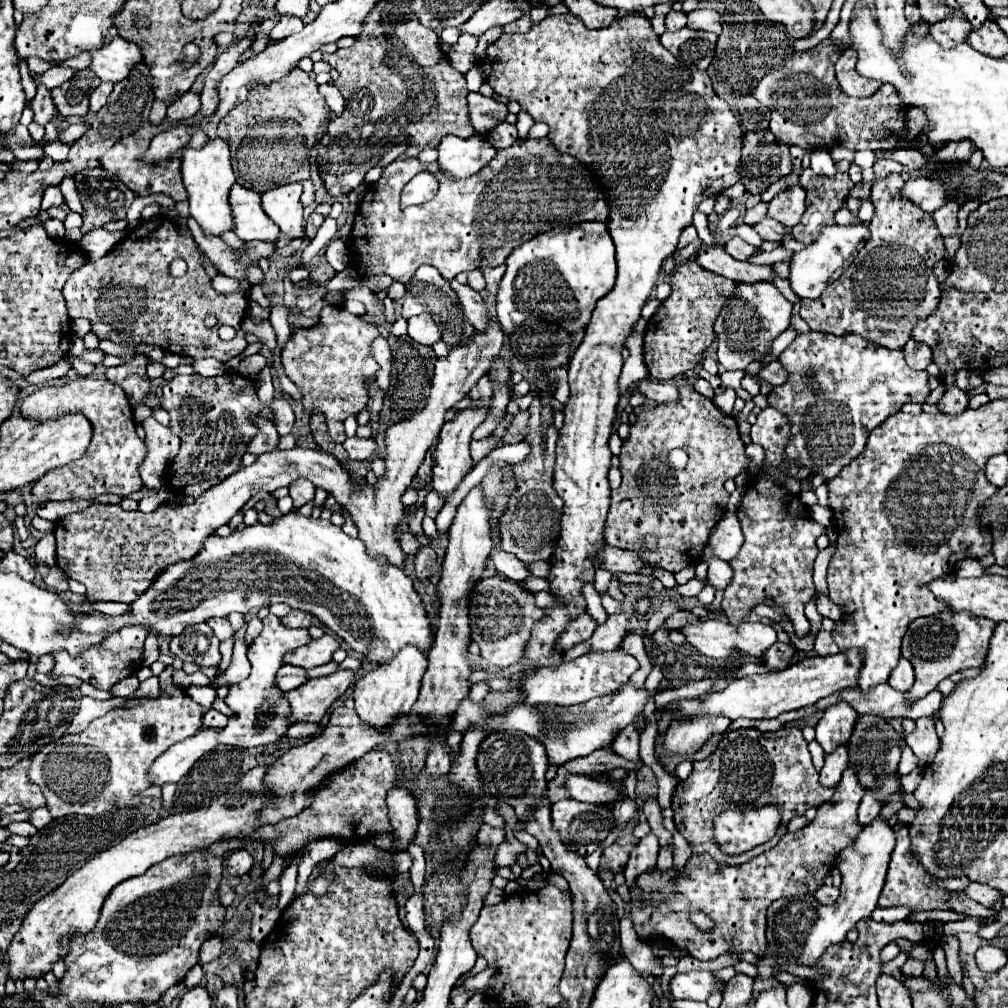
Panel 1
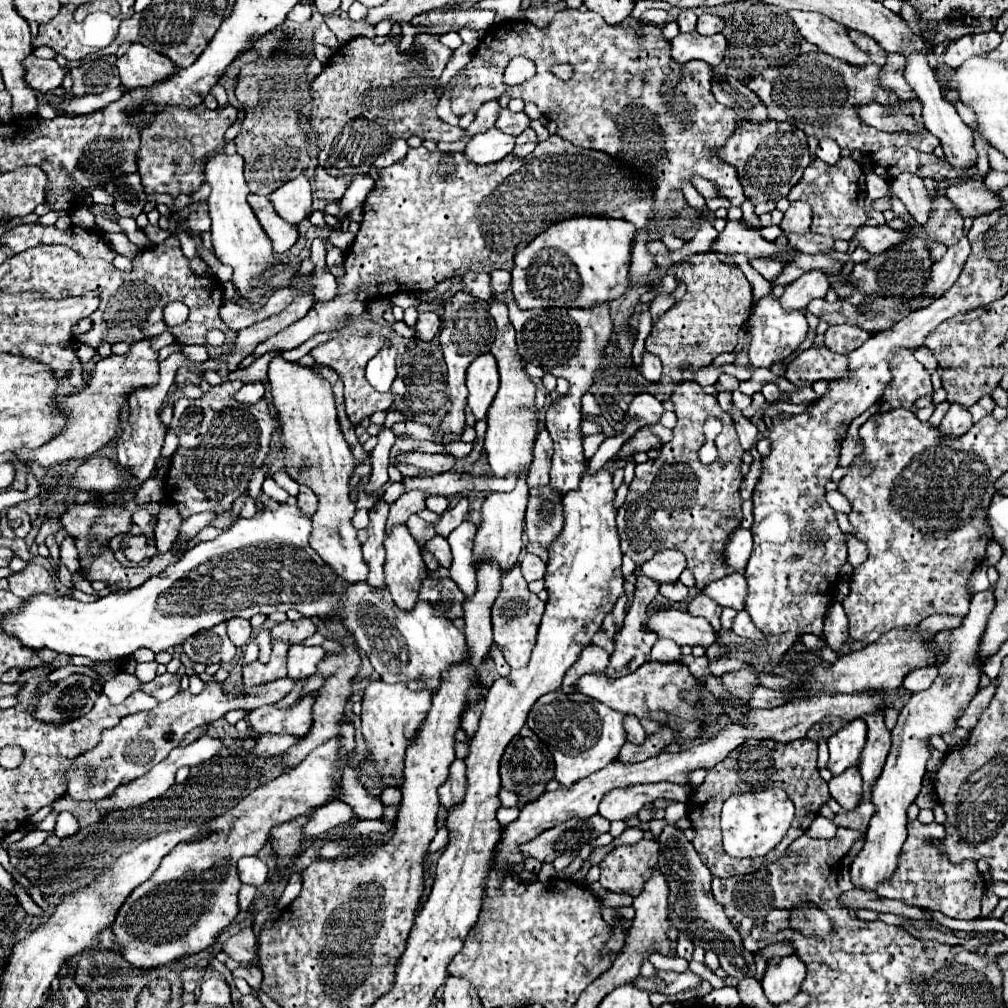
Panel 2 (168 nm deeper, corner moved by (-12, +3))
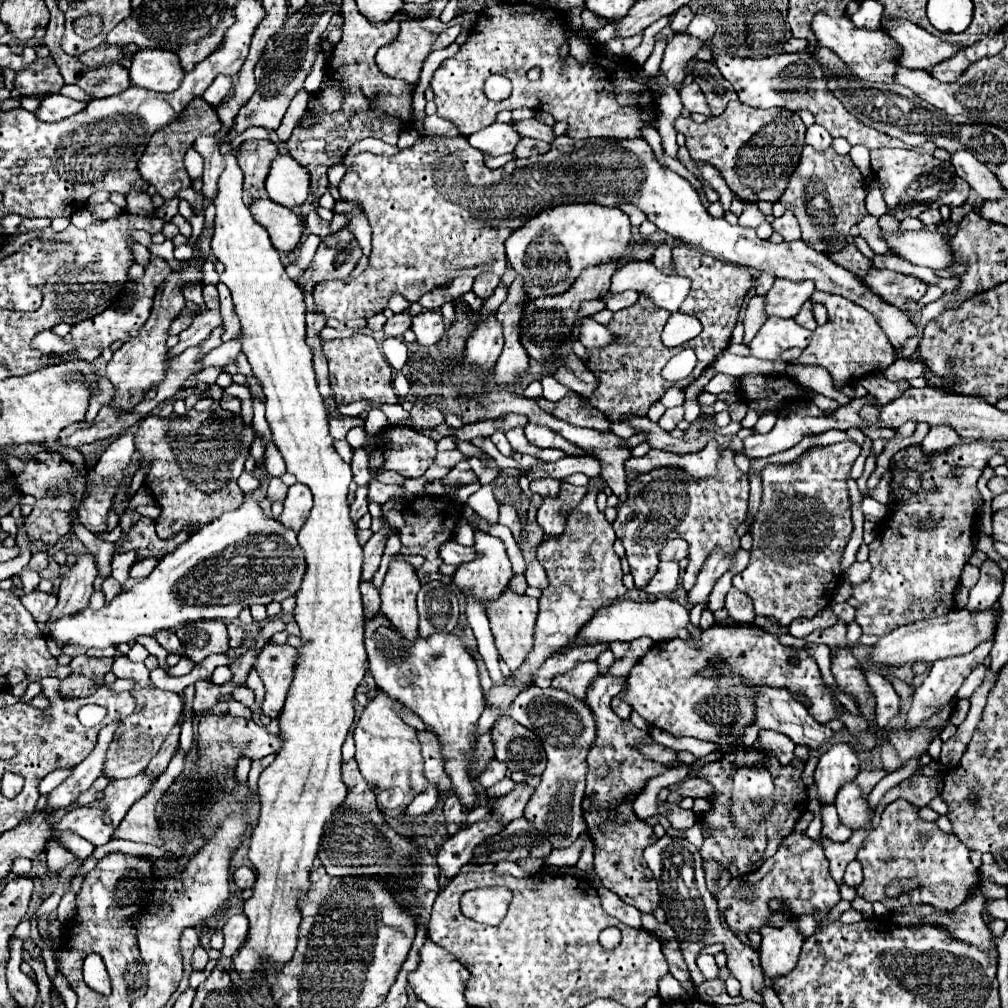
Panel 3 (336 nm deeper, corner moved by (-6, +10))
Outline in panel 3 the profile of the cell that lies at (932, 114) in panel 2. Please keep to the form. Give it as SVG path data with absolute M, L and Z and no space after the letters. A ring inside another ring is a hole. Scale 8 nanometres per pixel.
M957 150L951 152L951 164L955 166L955 172L969 182L969 186L979 194L981 200L999 200L1003 196L1003 186L999 184L997 176L991 174L991 170L981 164L971 152Z

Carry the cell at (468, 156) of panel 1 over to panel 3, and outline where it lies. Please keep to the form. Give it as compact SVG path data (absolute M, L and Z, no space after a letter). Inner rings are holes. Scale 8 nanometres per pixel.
M495 122L495 124L471 134L467 140L479 152L489 154L489 156L499 156L505 152L513 152L519 138L521 136L515 132L515 128L511 128L511 124Z

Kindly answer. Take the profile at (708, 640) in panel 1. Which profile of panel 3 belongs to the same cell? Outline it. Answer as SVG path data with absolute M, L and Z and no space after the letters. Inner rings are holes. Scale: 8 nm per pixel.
M657 598L649 602L633 602L633 600L617 600L615 604L601 608L593 620L587 622L587 626L581 628L575 644L579 640L601 640L601 642L613 642L613 640L623 640L631 642L635 638L649 636L655 642L663 640L673 640L677 638L677 630L689 626L689 612L683 604L671 600L671 598Z

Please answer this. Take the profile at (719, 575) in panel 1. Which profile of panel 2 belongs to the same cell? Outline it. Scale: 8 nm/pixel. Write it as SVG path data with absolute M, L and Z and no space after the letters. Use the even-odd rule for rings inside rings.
M735 571L733 575L727 575L719 581L709 583L703 589L705 595L709 595L713 601L717 601L721 607L731 607L735 611L745 609L745 595L747 595L747 583L743 573Z

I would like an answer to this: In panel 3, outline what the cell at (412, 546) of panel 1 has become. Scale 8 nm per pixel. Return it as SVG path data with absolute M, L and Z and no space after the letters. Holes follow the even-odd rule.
M447 540L441 548L439 548L439 556L445 564L453 564L453 566L459 566L461 562L467 562L471 560L471 556L475 556L475 550L473 548L467 548L467 546L461 546L457 544L455 540Z

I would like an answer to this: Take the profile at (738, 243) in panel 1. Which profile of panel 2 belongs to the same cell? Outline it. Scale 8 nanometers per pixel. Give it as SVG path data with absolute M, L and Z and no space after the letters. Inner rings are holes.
M751 259L749 261L751 265L753 265L753 269L759 273L759 275L763 275L767 281L771 281L771 283L775 283L775 279L781 275L781 271L783 271L783 265L781 263L777 263L777 259Z

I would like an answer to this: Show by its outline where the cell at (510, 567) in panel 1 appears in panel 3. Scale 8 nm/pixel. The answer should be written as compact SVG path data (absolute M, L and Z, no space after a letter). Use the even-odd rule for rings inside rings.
M533 558L533 560L527 562L525 578L527 578L527 584L529 586L535 586L535 588L545 588L547 586L545 570L543 570L543 566L541 566L541 562L537 558Z

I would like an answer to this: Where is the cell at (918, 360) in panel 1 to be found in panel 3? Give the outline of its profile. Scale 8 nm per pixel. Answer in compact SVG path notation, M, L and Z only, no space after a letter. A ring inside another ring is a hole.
M895 360L883 374L889 378L889 380L893 380L893 382L897 382L897 380L911 380L911 378L917 378L917 376L923 376L923 372L925 372L925 366L923 366L923 362L921 360Z

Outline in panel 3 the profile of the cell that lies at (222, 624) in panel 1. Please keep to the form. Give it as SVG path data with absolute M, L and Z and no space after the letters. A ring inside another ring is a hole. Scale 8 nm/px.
M227 622L227 632L229 632L229 644L235 648L235 646L241 646L243 642L243 636L245 636L245 630L241 626L237 626L235 622Z

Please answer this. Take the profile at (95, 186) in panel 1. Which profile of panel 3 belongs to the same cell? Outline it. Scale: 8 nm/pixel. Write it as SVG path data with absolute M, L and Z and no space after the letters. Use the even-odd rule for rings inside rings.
M131 186L129 194L127 194L125 198L127 198L125 212L131 212L131 214L145 214L145 216L149 216L149 214L153 212L151 196L149 196L147 192L141 192L141 190L137 190L135 186Z

